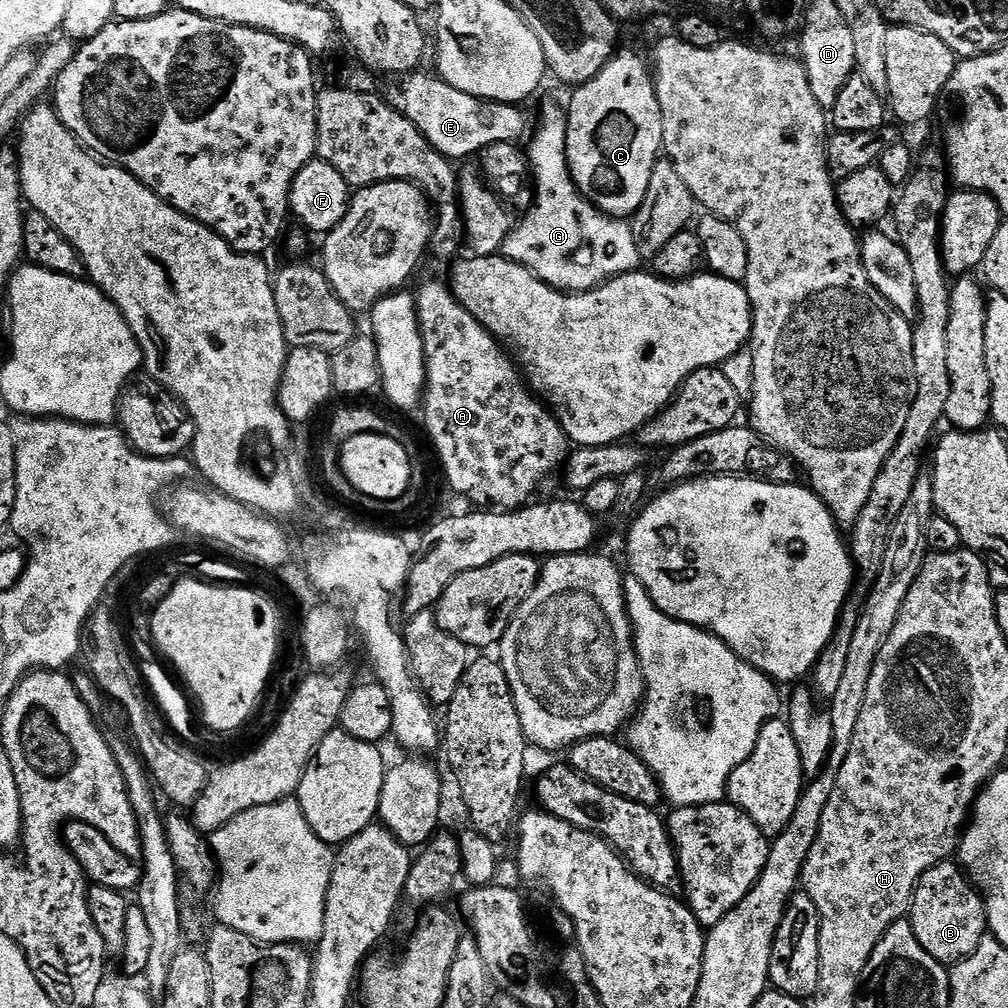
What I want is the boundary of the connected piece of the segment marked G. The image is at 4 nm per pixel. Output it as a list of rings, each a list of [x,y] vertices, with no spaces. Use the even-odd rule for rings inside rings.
[[[548,104],[540,116],[540,125],[531,133],[532,141],[526,144],[530,180],[536,184],[536,201],[532,209],[517,223],[504,242],[502,255],[507,260],[526,266],[539,280],[545,280],[552,288],[561,292],[588,292],[604,281],[625,272],[634,272],[641,267],[642,248],[633,225],[627,219],[608,216],[580,195],[568,169],[566,158],[566,130],[568,117],[565,109],[556,104]]]

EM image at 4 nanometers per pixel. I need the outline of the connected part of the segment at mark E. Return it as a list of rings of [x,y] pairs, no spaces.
[[[417,70],[407,73],[399,81],[400,88],[394,89],[392,96],[390,95],[390,103],[403,116],[410,118],[410,122],[414,122],[414,126],[418,126],[422,138],[426,138],[426,142],[430,142],[430,146],[434,146],[434,150],[438,150],[449,160],[453,162],[467,161],[479,154],[486,146],[494,146],[494,142],[516,142],[521,139],[519,136],[524,131],[526,131],[525,133],[529,131],[528,116],[523,112],[520,104],[507,104],[497,100],[478,98],[474,94],[466,94],[462,90],[450,86],[445,82],[443,76],[439,74],[431,76],[430,73],[424,71]]]

